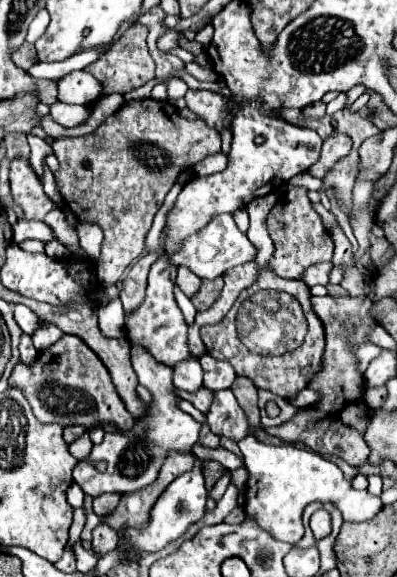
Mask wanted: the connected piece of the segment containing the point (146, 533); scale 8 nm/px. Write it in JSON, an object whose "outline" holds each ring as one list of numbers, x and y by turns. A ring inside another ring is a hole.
{"outline":[[196,460,194,462,194,468,188,470,186,474,180,474,168,488,166,492,158,498,158,502,154,504,154,510,152,510,152,520,150,520,150,526,146,530,128,530,126,536,122,538,122,542,128,546,128,552,134,554,136,550,138,552,156,552,160,548,164,548,168,542,180,538,184,534,184,530,200,520,206,512,206,498,208,498,208,490,204,488,204,474,202,474,202,466,204,462,202,460]]}

